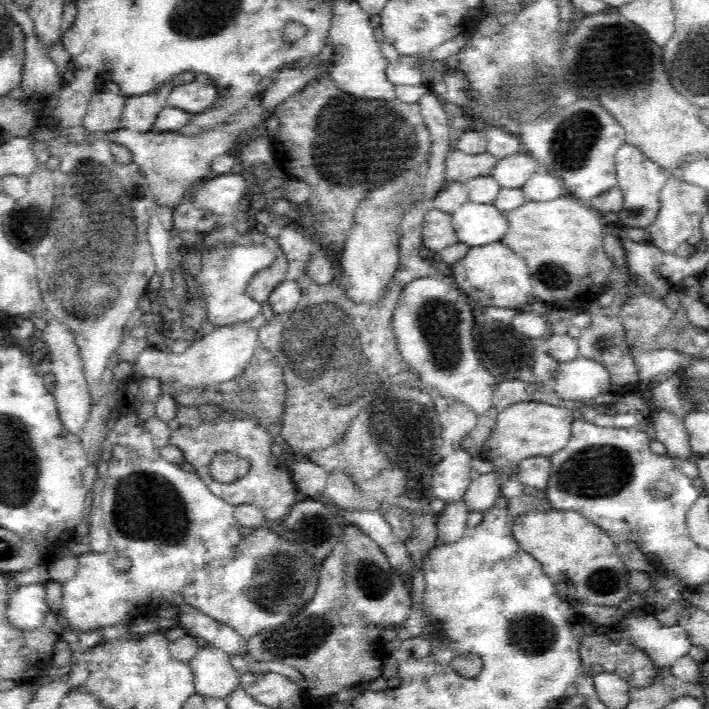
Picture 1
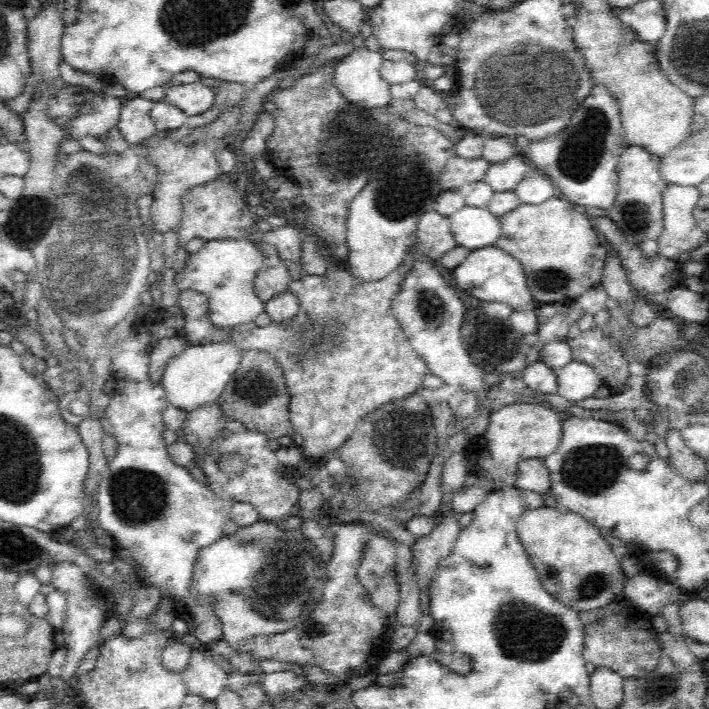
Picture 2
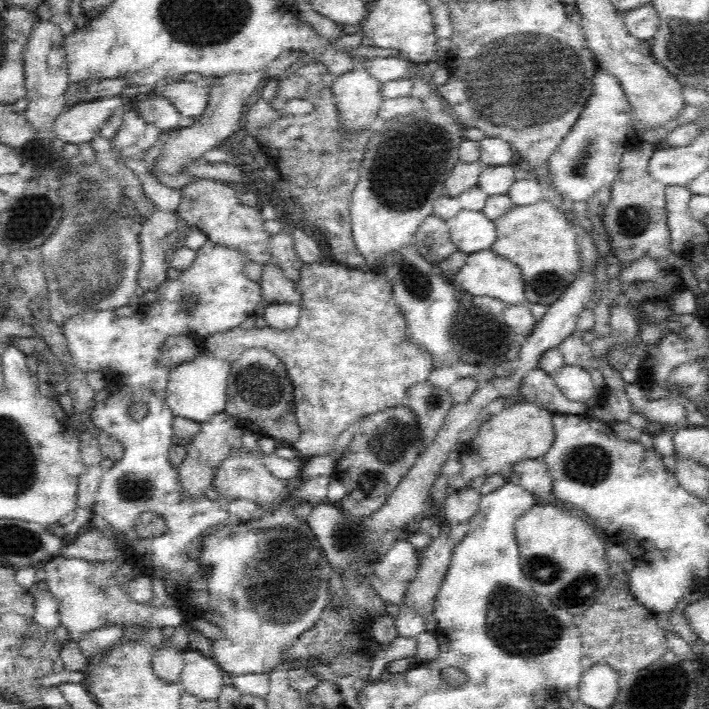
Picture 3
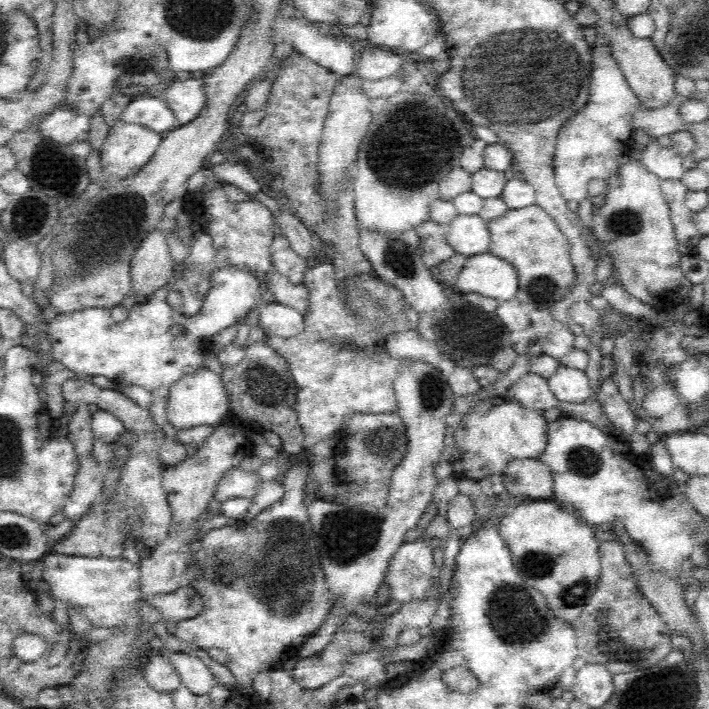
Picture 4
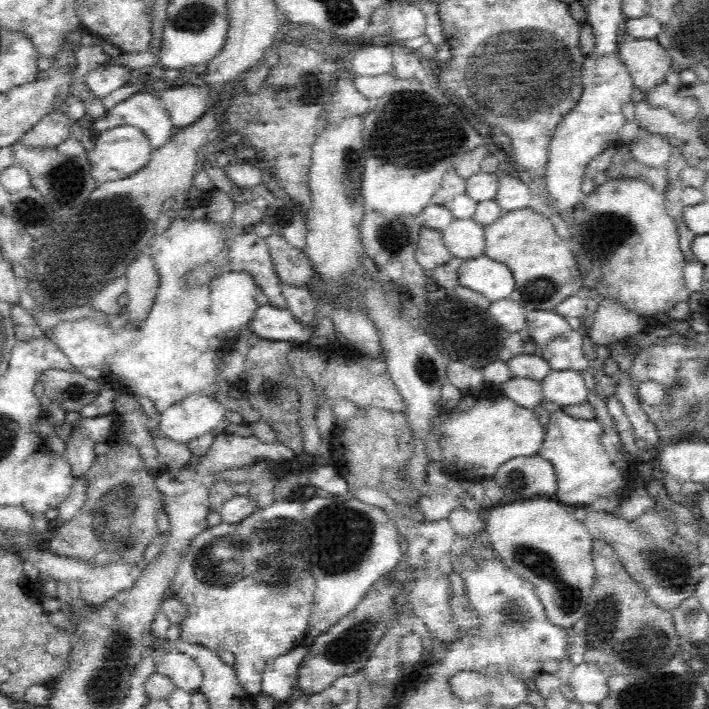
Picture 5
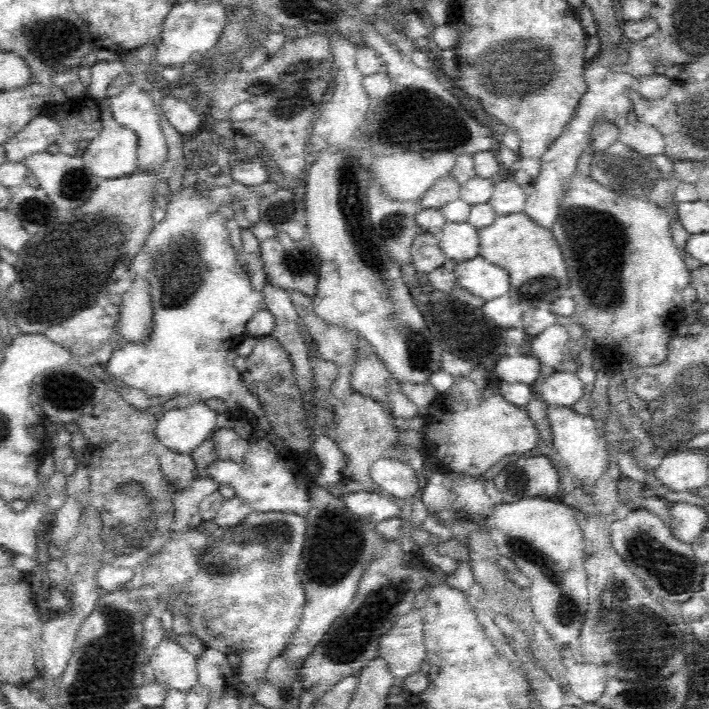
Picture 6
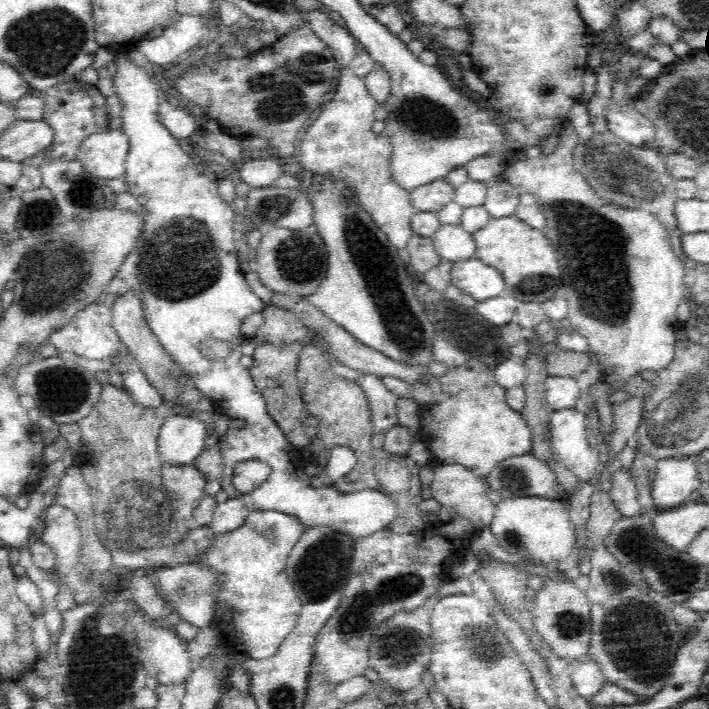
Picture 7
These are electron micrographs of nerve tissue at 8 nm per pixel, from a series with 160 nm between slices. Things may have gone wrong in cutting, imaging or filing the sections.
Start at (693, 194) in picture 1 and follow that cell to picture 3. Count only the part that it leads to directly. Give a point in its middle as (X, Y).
(687, 235)

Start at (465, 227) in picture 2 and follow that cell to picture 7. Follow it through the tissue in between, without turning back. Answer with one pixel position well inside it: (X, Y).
(453, 243)

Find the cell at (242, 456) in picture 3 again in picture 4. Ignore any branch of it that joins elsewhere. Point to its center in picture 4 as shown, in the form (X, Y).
(238, 484)

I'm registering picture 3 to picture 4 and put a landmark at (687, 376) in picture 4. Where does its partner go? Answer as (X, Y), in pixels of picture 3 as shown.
(687, 376)

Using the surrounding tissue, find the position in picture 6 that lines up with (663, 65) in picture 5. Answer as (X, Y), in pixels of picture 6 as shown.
(663, 65)

